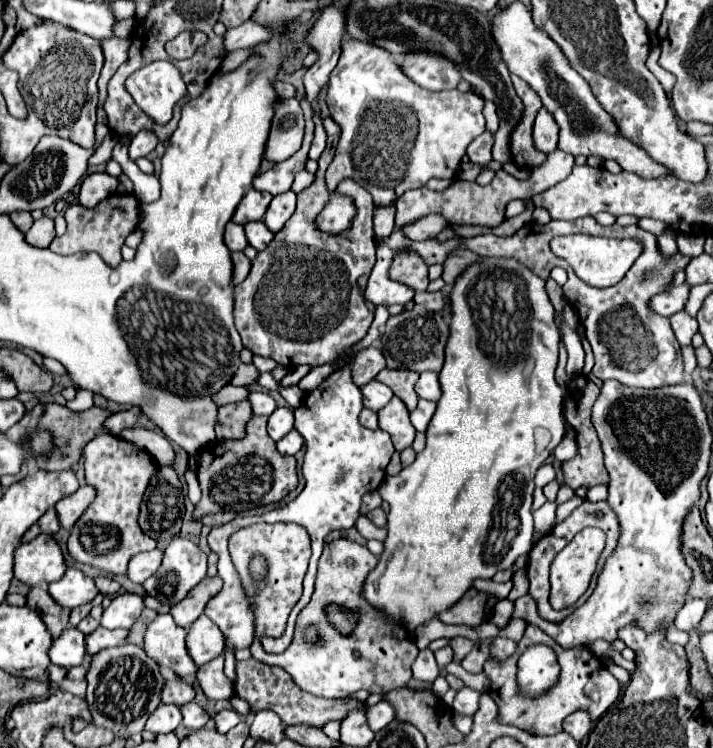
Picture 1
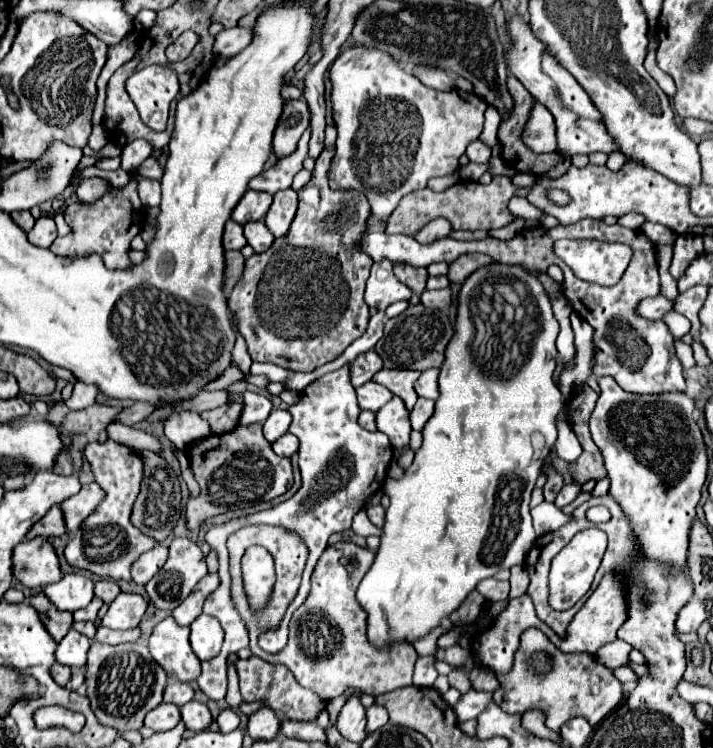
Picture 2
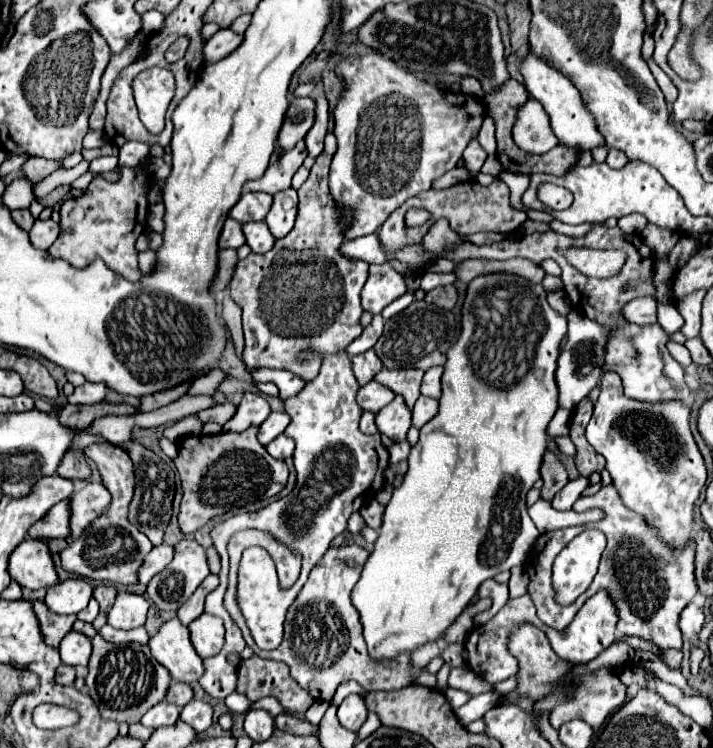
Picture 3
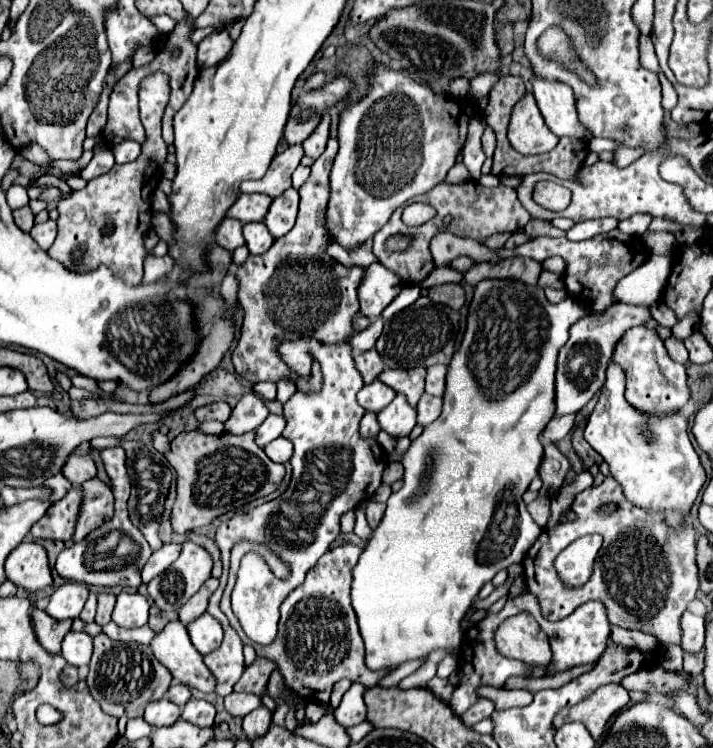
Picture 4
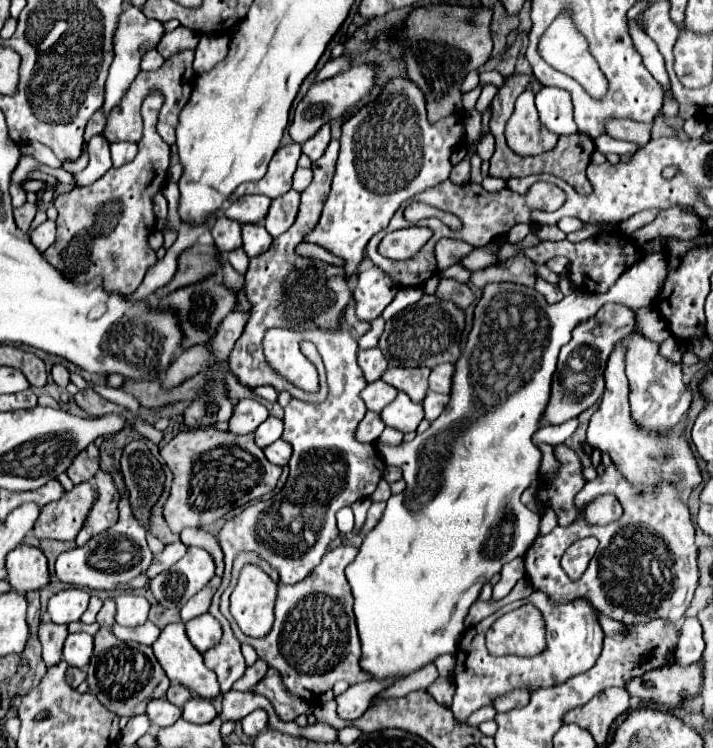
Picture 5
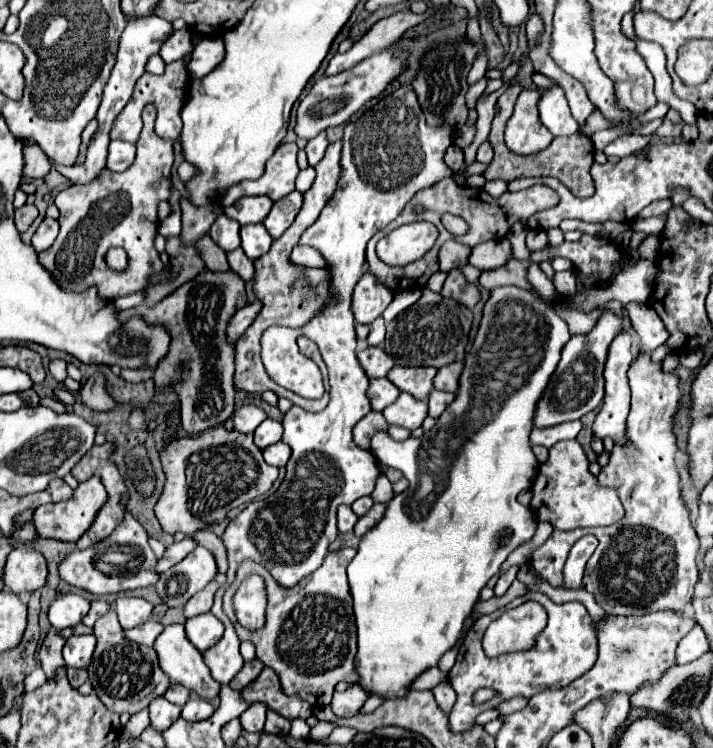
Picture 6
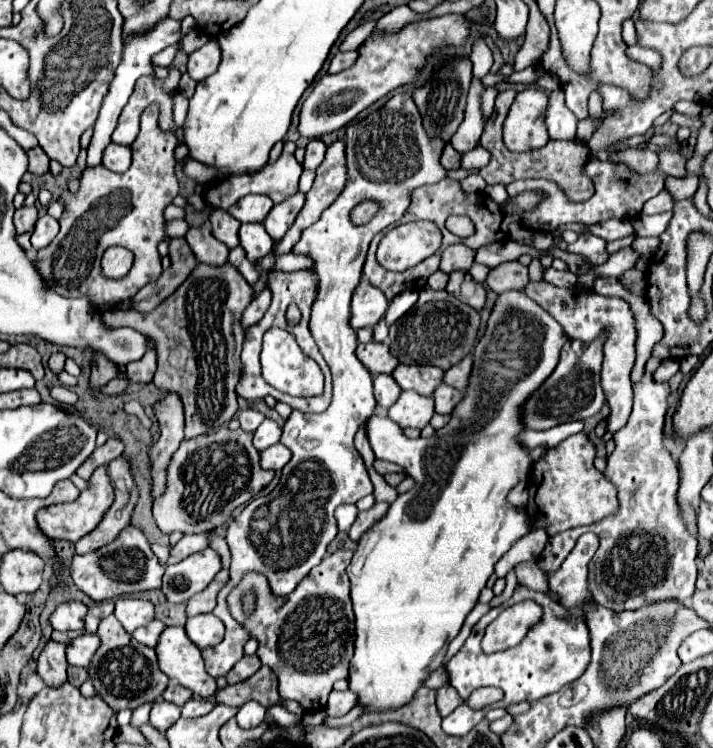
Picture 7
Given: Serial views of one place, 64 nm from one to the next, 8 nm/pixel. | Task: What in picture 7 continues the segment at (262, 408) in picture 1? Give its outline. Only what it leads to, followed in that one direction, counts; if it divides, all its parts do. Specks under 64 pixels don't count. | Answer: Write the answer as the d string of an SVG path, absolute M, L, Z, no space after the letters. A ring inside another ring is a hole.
M246 408L238 414L238 422L240 422L240 428L246 430L246 432L254 432L258 428L258 424L264 420L266 416L254 408Z

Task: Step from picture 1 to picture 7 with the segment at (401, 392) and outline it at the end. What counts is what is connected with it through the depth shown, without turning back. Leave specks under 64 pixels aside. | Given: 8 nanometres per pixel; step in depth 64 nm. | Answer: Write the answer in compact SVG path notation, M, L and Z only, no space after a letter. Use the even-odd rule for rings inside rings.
M400 364L394 372L392 378L396 384L400 384L402 390L414 390L422 396L432 396L436 386L442 382L442 368L436 366L404 366Z

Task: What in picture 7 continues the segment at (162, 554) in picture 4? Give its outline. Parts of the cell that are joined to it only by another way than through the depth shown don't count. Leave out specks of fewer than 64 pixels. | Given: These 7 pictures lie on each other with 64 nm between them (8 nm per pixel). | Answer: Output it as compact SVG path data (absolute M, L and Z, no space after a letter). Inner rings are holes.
M192 534L192 536L184 536L176 546L170 548L170 556L166 560L166 566L176 564L180 560L184 560L186 556L200 552L202 548L208 548L208 534Z

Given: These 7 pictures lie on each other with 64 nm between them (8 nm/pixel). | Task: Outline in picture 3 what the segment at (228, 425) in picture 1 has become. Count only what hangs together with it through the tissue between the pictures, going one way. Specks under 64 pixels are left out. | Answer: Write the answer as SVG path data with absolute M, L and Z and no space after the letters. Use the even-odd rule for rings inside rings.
M220 404L220 406L214 406L214 408L208 408L208 410L202 410L200 414L200 420L208 420L208 422L216 422L220 426L224 426L232 416L236 414L236 406L226 406L226 404Z

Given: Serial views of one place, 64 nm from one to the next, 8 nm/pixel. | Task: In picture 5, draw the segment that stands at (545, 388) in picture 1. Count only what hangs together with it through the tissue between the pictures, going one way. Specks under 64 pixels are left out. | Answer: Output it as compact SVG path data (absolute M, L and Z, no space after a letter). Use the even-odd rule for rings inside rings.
M648 254L640 262L636 262L632 268L628 268L618 278L618 282L610 288L608 294L572 292L570 296L564 296L562 302L558 302L558 304L548 304L546 298L540 292L536 292L534 288L522 286L522 284L496 282L496 284L486 284L484 286L482 298L476 302L476 308L474 308L474 322L472 322L472 330L468 334L468 342L466 342L466 346L464 346L464 350L460 354L460 360L456 360L456 364L454 364L456 366L456 374L454 374L454 380L452 380L450 402L444 408L444 412L438 416L438 420L434 420L430 424L430 428L424 434L416 436L412 442L398 444L398 446L388 446L388 444L376 442L376 448L378 448L382 460L386 462L386 466L398 466L398 468L402 468L402 478L406 480L406 490L388 498L388 506L384 510L382 520L376 524L374 530L370 530L364 536L364 544L362 544L356 560L346 568L346 578L348 578L350 586L352 586L352 596L354 598L353 611L356 622L358 622L360 642L362 642L362 660L360 660L360 666L366 672L370 672L374 678L406 676L406 674L422 668L424 664L434 662L440 654L456 652L458 650L458 644L460 644L462 634L464 634L464 618L468 614L468 608L478 598L482 586L486 582L490 582L490 578L494 574L498 574L506 562L510 562L514 558L522 558L524 552L532 546L532 542L538 536L540 516L534 514L534 512L530 512L520 502L520 496L530 486L530 482L534 478L538 478L538 468L540 468L542 452L532 442L532 436L540 428L540 416L544 414L544 404L548 404L548 392L550 392L552 374L556 370L556 360L558 360L560 348L570 340L572 328L578 322L594 316L598 312L598 308L602 308L606 302L620 302L620 304L626 304L630 308L648 308L654 302L654 298L658 296L660 284L664 284L664 276L666 274L668 274L666 256L664 254Z

